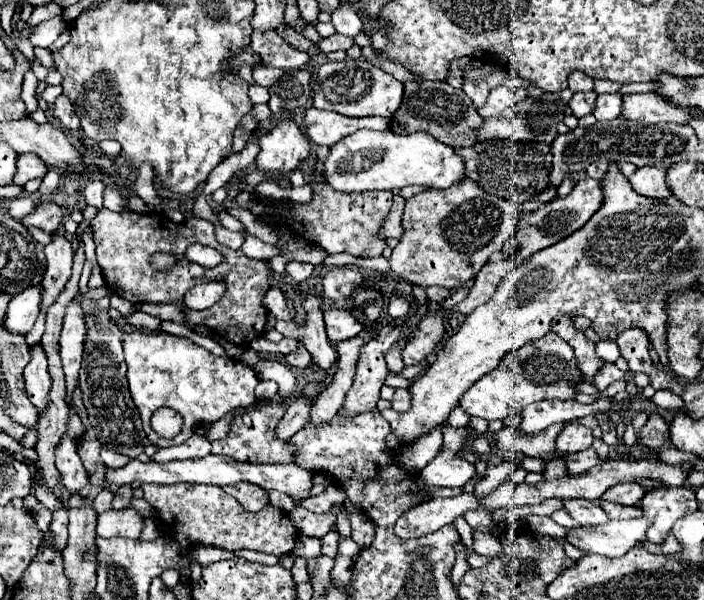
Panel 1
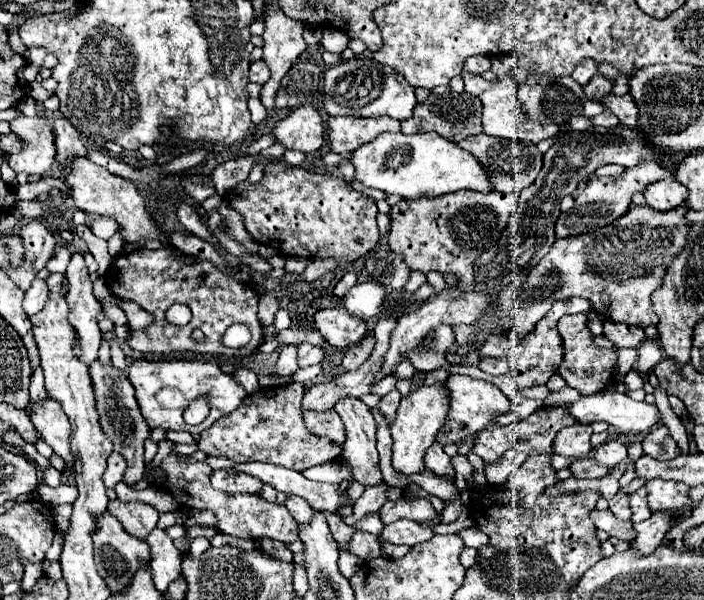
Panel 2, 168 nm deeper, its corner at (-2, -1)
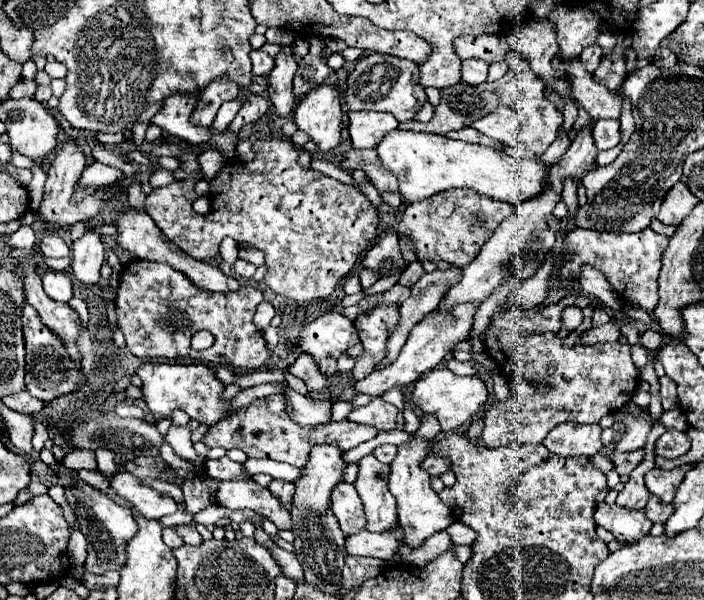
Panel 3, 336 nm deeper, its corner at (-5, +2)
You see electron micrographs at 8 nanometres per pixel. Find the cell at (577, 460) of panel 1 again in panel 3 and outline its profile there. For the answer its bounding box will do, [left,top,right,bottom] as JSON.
[615,414,651,452]

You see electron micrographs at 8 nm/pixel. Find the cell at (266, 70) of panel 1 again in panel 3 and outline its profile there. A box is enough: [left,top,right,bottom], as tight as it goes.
[249,50,273,76]

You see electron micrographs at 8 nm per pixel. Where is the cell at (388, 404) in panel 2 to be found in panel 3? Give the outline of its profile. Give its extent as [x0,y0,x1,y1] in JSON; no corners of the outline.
[347,398,397,432]

